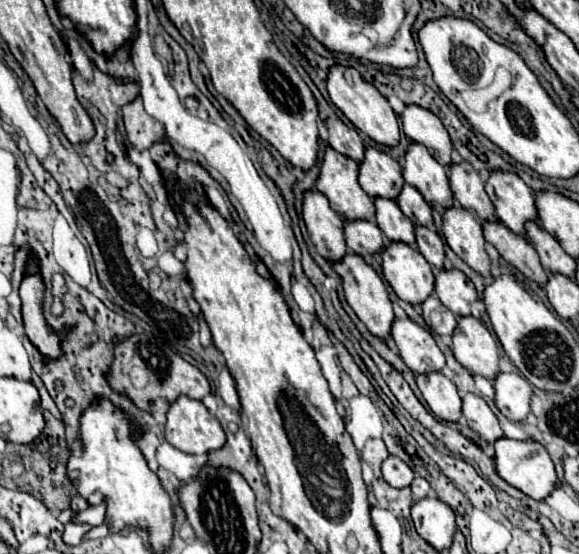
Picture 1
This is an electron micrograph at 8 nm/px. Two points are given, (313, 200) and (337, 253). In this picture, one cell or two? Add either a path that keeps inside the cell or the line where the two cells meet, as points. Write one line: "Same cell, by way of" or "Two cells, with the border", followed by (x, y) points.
Same cell, by way of (326, 225)

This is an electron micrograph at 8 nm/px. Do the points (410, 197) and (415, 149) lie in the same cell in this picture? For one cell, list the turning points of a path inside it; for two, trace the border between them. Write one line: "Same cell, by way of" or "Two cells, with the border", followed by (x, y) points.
Two cells, with the border (405, 183), (410, 184), (410, 186), (414, 186), (414, 188), (417, 188), (422, 193), (422, 196), (429, 203), (432, 204)

